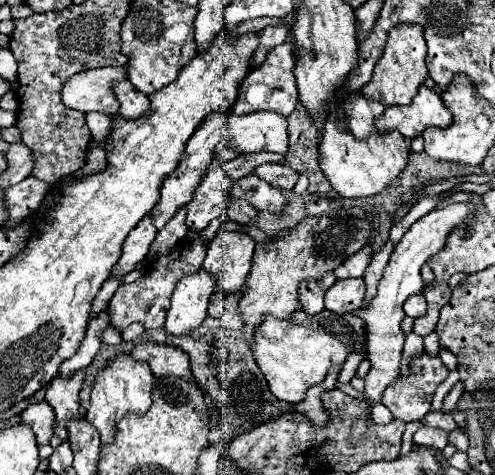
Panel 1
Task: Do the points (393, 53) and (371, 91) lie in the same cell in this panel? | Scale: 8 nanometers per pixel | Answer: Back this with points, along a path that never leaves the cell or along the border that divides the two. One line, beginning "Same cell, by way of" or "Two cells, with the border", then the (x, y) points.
Same cell, by way of (379, 71)

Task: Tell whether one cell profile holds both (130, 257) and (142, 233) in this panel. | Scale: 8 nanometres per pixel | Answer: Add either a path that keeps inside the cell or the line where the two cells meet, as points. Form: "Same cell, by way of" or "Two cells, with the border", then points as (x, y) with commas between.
Same cell, by way of (133, 254)

